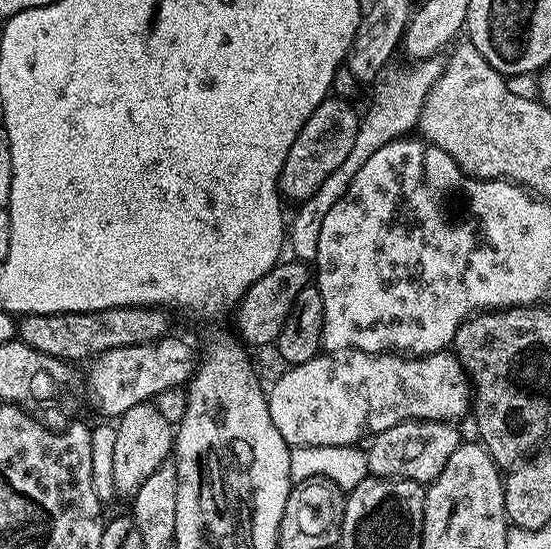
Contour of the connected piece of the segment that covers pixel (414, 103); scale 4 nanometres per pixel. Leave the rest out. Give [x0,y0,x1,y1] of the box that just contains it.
[289,59,441,263]

